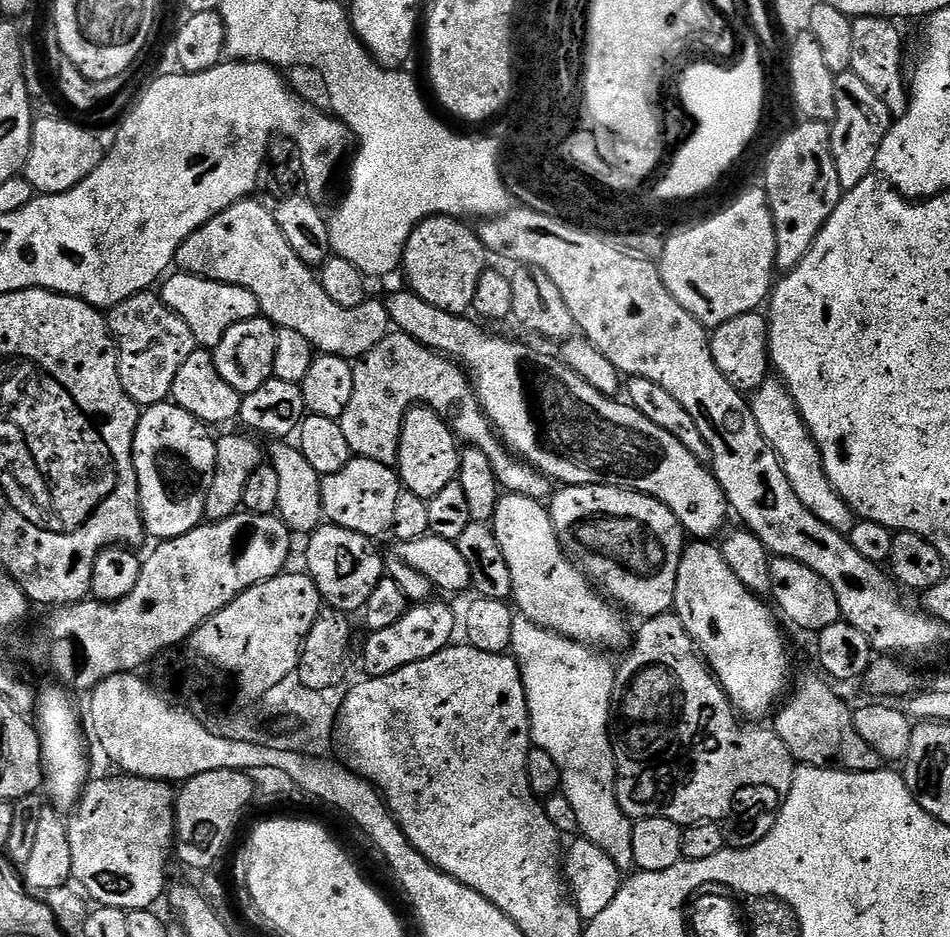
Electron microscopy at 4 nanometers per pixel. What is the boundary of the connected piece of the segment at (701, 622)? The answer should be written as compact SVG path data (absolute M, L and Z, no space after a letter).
M692 542L685 547L678 566L675 615L679 616L684 629L691 634L697 653L704 657L705 664L711 668L716 681L732 701L732 707L744 718L764 718L760 716L766 715L768 711L771 713L785 695L784 687L787 689L790 684L788 644L784 641L783 630L776 625L777 617L773 609L763 602L765 601L759 595L750 591L738 580L716 544Z

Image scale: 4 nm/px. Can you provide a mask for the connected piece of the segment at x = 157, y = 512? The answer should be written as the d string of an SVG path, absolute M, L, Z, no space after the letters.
M171 402L163 404L155 404L149 408L143 409L140 413L140 421L136 427L134 434L134 446L132 447L132 457L134 458L134 470L138 474L138 494L140 495L140 513L144 519L144 530L149 537L153 536L153 541L163 542L173 540L182 534L186 534L190 530L194 530L204 520L204 511L206 510L206 502L204 501L204 493L208 491L210 482L214 478L214 458L216 457L216 440L211 436L209 425L203 424L198 418L191 416L186 410L182 410L178 405Z

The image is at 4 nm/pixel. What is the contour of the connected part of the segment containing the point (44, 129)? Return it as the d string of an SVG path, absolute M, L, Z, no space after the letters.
M44 116L33 119L29 158L24 164L22 175L37 193L53 196L68 192L78 186L100 165L102 148L92 132L87 132L72 120L60 116Z

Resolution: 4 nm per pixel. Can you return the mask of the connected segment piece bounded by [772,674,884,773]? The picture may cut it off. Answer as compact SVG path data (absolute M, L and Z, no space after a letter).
M806 674L793 683L792 691L775 713L773 731L779 734L799 765L816 768L840 768L845 772L874 773L883 769L884 761L871 749L853 726L853 709L820 677Z

